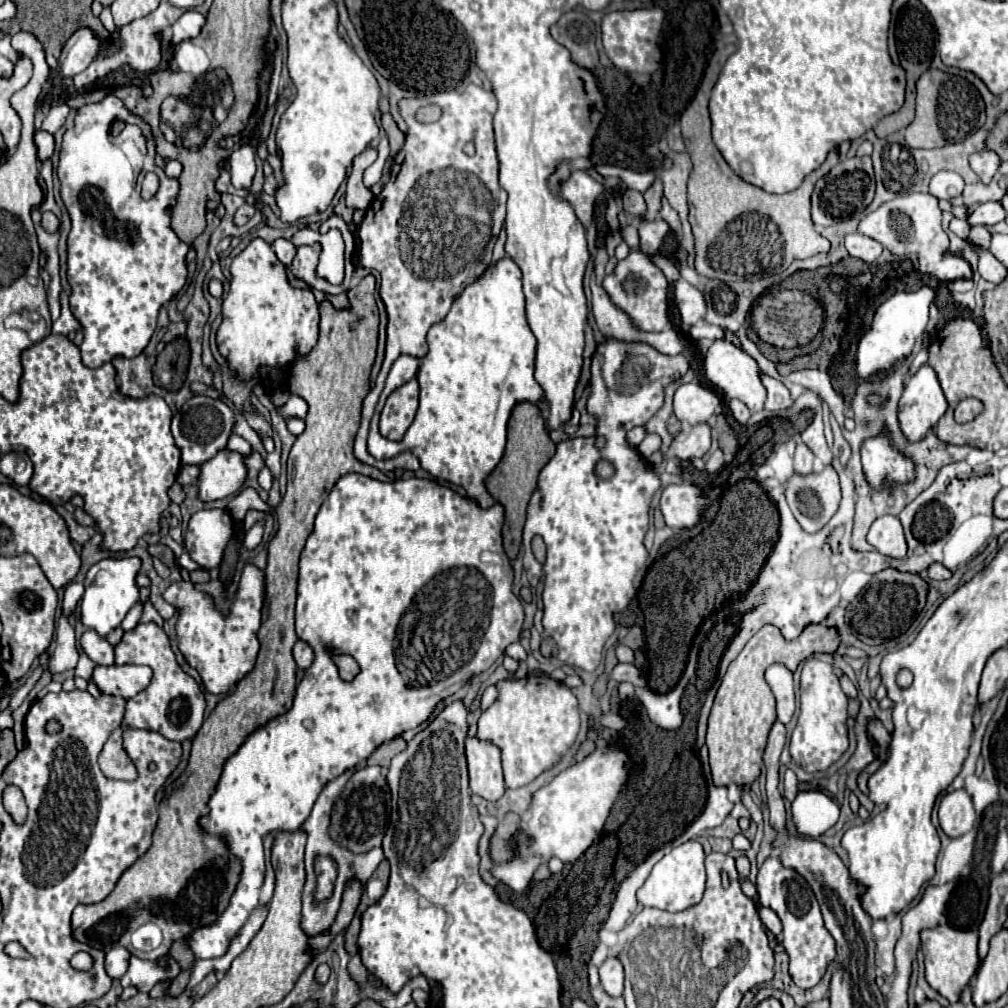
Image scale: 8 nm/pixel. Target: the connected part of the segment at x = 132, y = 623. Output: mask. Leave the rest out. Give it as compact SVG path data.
M137 602L137 604L127 612L125 620L121 622L123 630L131 630L131 628L135 628L135 626L139 624L139 620L141 620L141 614L143 614L143 604L141 604L141 602Z

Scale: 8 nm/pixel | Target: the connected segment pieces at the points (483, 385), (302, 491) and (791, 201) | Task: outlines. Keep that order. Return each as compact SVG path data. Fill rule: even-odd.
M511 258L499 260L493 268L485 270L479 280L475 280L471 286L463 290L463 294L453 302L449 314L445 320L435 324L427 332L427 344L429 352L423 358L409 358L401 356L389 376L385 390L377 402L375 416L371 420L371 430L369 430L369 442L367 450L371 456L383 460L389 458L389 440L379 434L379 414L381 408L387 400L387 396L409 382L411 378L417 378L419 382L419 410L415 414L413 424L407 428L403 438L397 444L399 452L413 452L421 468L433 474L435 478L449 480L453 484L459 484L467 490L467 496L479 502L479 506L487 508L495 504L495 500L487 494L483 480L485 476L497 466L497 462L503 456L505 448L505 436L507 436L507 422L513 412L513 408L521 402L531 402L535 404L543 396L543 388L535 382L533 378L533 368L535 368L535 336L529 330L527 318L525 318L525 296L521 290L521 270Z
M365 276L357 288L351 288L347 292L347 298L351 302L349 308L345 310L335 310L329 300L319 302L319 314L321 314L321 332L319 332L319 342L317 346L295 366L291 368L291 380L289 388L293 394L301 396L309 404L309 414L305 418L305 432L297 436L297 442L291 448L289 462L287 462L287 492L277 506L277 518L279 518L279 530L275 538L269 542L269 552L271 558L267 558L267 568L265 568L265 592L267 592L267 604L263 604L263 620L261 628L257 632L257 640L261 644L257 664L255 668L237 682L235 690L225 696L209 714L209 718L203 722L199 730L199 738L209 738L209 746L193 746L191 758L189 758L189 770L183 778L183 784L179 790L175 790L169 798L165 798L159 806L159 822L153 834L153 844L141 856L129 870L123 872L119 878L115 890L97 904L83 906L79 904L73 910L73 936L81 942L87 942L103 952L109 952L113 946L121 942L123 948L127 948L131 954L145 958L145 960L157 960L165 956L175 940L181 936L189 936L193 928L201 928L201 924L215 924L217 916L225 912L229 906L229 896L233 896L233 888L237 888L237 876L241 876L241 860L217 840L217 836L209 836L199 824L201 816L209 814L209 796L213 796L217 782L223 772L223 764L227 762L229 756L233 756L241 744L247 740L249 734L253 734L257 728L267 724L279 714L285 714L291 704L293 704L293 692L295 692L295 660L291 656L291 648L297 642L295 636L295 626L293 626L293 614L295 614L295 588L297 588L297 564L299 564L299 554L305 546L307 536L313 530L313 520L335 486L335 482L347 474L347 472L359 472L365 476L371 476L375 480L387 480L385 474L373 466L361 464L353 456L353 440L359 430L359 418L361 418L361 404L363 398L369 392L369 374L371 366L375 360L375 350L377 350L377 326L379 326L379 314L377 314L377 304L375 304L375 276ZM153 922L161 928L163 932L163 942L159 948L153 952L137 952L131 946L131 932L137 930L139 926Z
M693 100L681 116L681 132L687 142L693 174L689 178L689 222L695 234L695 270L701 276L729 282L755 282L763 276L779 274L789 268L793 260L809 258L821 252L829 252L829 240L825 240L811 222L809 198L815 182L825 176L839 156L833 150L827 160L813 170L803 184L789 194L769 194L757 186L741 180L711 140L711 120L705 112L707 100Z

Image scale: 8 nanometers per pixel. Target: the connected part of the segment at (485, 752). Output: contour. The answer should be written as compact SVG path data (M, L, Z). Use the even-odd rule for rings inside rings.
M467 738L465 756L471 792L485 800L499 800L505 792L499 748L489 742L479 742L477 738Z

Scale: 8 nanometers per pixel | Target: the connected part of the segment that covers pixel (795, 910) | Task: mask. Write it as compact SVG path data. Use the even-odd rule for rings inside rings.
M771 856L763 862L755 886L757 886L761 906L771 908L783 924L783 946L791 958L789 974L793 982L799 988L813 988L823 978L829 962L833 962L835 958L835 940L823 926L821 910L819 904L815 904L815 896L811 888L797 872L785 868L779 856Z

